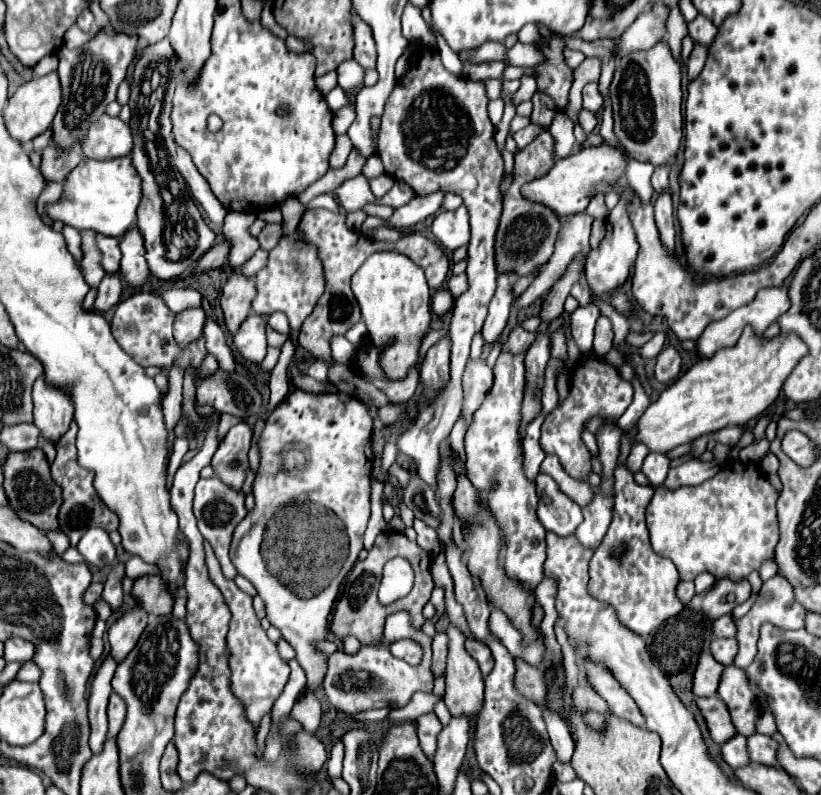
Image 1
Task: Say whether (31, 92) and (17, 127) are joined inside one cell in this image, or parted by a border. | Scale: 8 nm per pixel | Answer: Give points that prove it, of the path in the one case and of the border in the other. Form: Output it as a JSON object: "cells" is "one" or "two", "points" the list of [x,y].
{"cells":"one","points":[[24,115]]}

